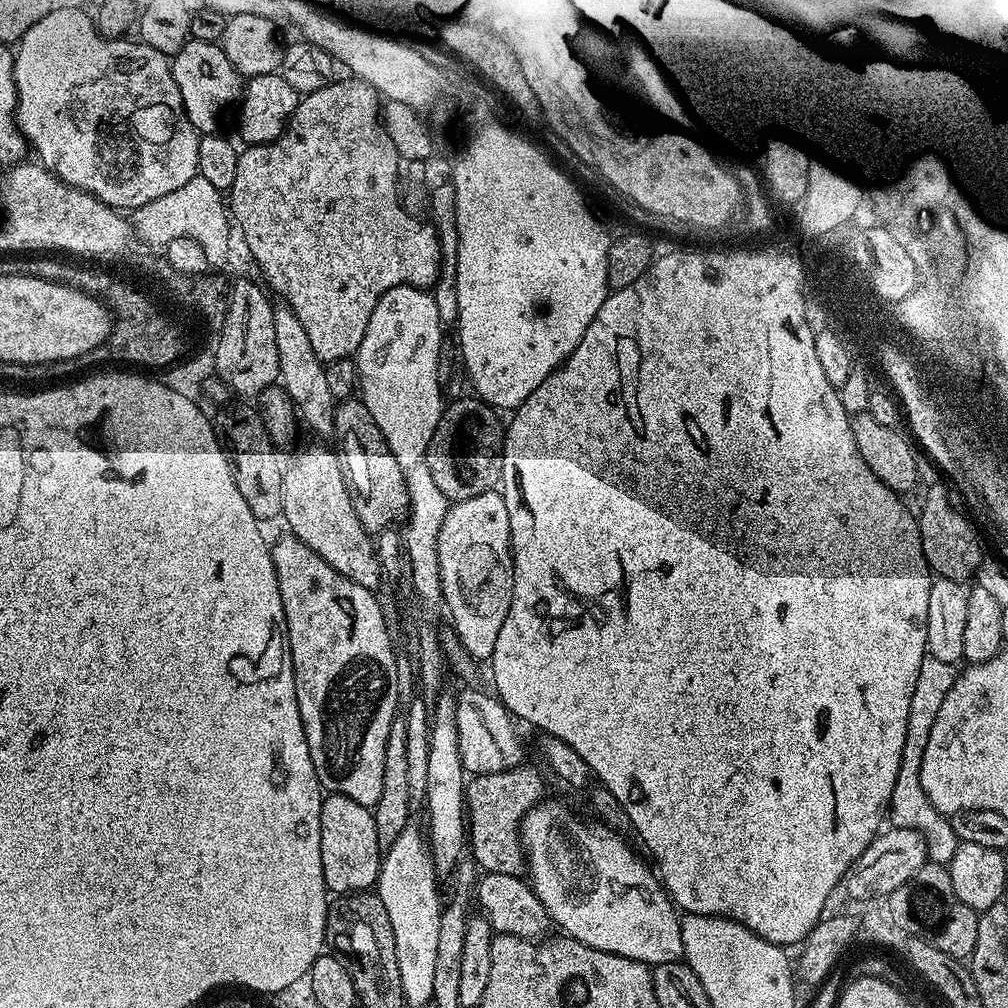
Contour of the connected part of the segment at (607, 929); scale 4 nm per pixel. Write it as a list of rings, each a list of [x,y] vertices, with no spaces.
[[[545,798],[536,804],[528,813],[525,814],[524,820],[520,823],[520,844],[524,848],[524,858],[526,861],[526,876],[532,885],[532,889],[538,894],[542,906],[546,906],[548,919],[553,925],[556,924],[561,928],[565,937],[574,939],[580,944],[590,946],[594,950],[602,950],[610,954],[618,954],[622,958],[637,960],[649,966],[674,962],[675,960],[684,960],[684,947],[682,946],[682,930],[680,929],[680,916],[675,904],[672,903],[667,892],[664,891],[664,885],[657,873],[650,867],[649,861],[643,855],[639,856],[634,849],[628,845],[629,841],[618,833],[613,832],[607,825],[601,822],[587,824],[580,816],[575,816],[566,805],[560,800],[551,800]]]

